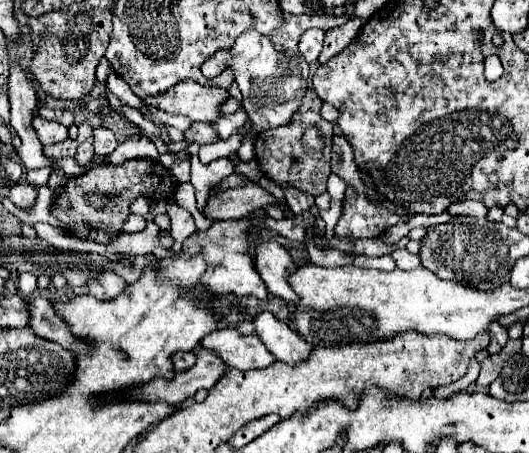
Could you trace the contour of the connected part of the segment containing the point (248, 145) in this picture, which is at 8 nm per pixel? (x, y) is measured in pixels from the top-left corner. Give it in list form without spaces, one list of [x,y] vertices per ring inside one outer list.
[[[248,131],[248,135],[244,135],[242,145],[240,145],[240,149],[238,149],[238,155],[240,155],[242,161],[248,161],[248,159],[254,157],[254,133]]]

